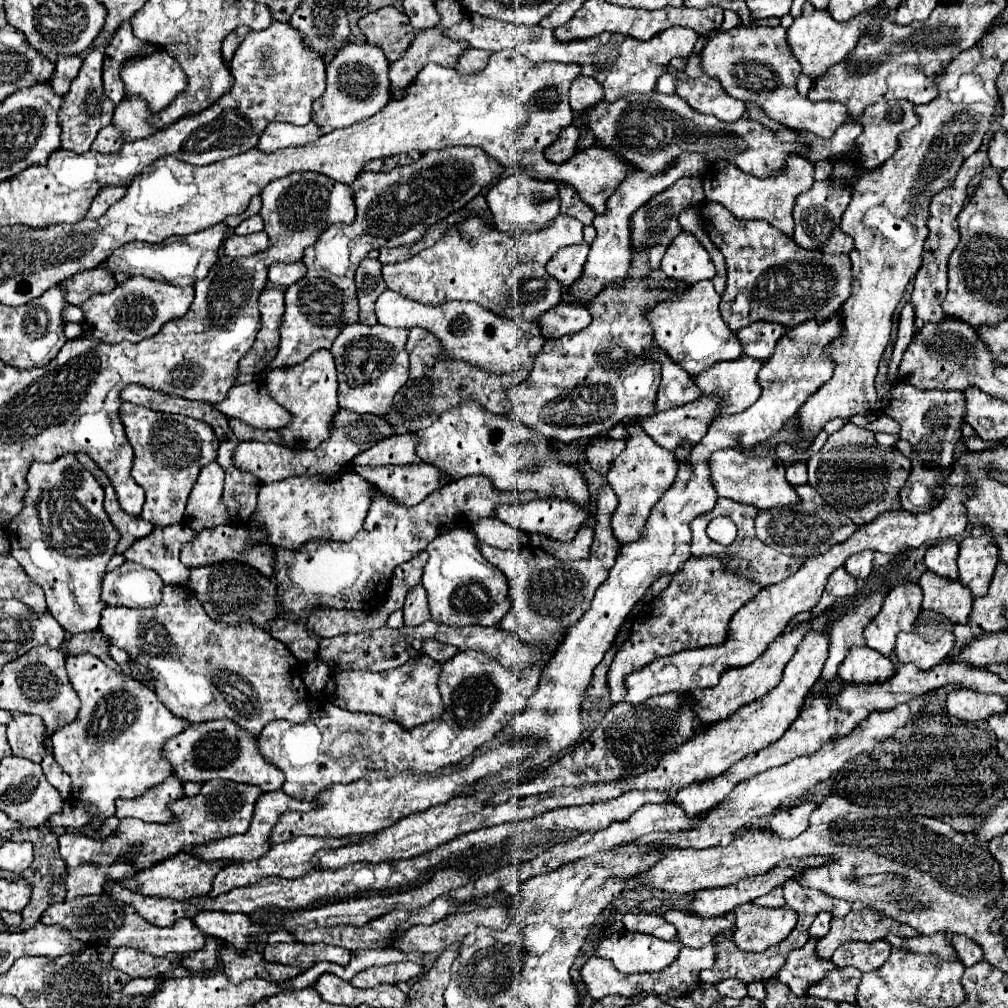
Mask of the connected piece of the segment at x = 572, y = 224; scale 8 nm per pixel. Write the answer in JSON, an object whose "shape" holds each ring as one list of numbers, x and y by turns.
{"shape":[[565,214,537,232,511,236,497,230,481,216,465,216,453,224,437,244,417,256,383,266,383,278,389,290,401,292,423,304,441,304,445,300,473,300,497,316,523,316,537,320,543,312,561,302,561,284,547,274,545,264,563,246,583,242,583,224]]}

